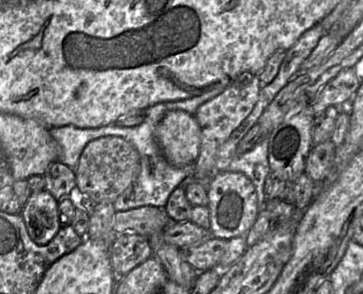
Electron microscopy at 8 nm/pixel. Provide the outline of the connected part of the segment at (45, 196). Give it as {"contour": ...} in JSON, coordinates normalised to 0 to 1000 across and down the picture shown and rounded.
{"contour":[[[129,646],[88,653],[55,731],[83,810],[105,833],[127,833],[171,769],[160,684]]]}

